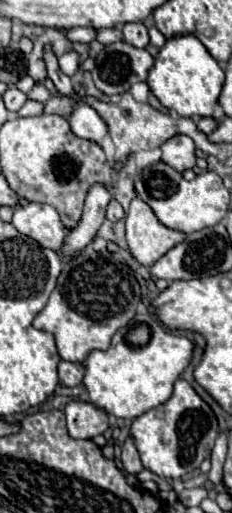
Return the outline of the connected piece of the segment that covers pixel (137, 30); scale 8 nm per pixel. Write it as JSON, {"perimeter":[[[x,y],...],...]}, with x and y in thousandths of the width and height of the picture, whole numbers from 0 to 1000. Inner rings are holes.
{"perimeter":[[[543,45],[526,53],[526,68],[534,68],[534,80],[578,88],[578,92],[603,92],[621,96],[629,88],[647,88],[647,72],[638,72],[638,57],[621,45]]]}

